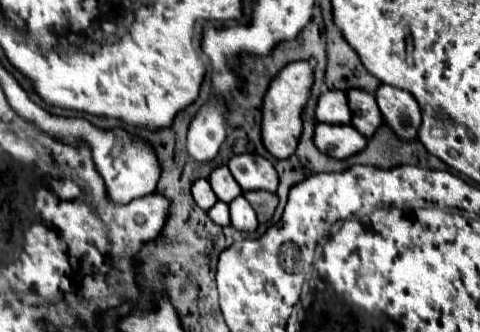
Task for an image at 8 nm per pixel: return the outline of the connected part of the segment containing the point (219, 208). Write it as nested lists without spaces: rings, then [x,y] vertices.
[[[217,201],[217,203],[209,209],[207,215],[209,215],[217,225],[221,225],[221,227],[227,227],[227,225],[231,223],[231,219],[229,219],[229,205],[223,203],[223,201]]]

